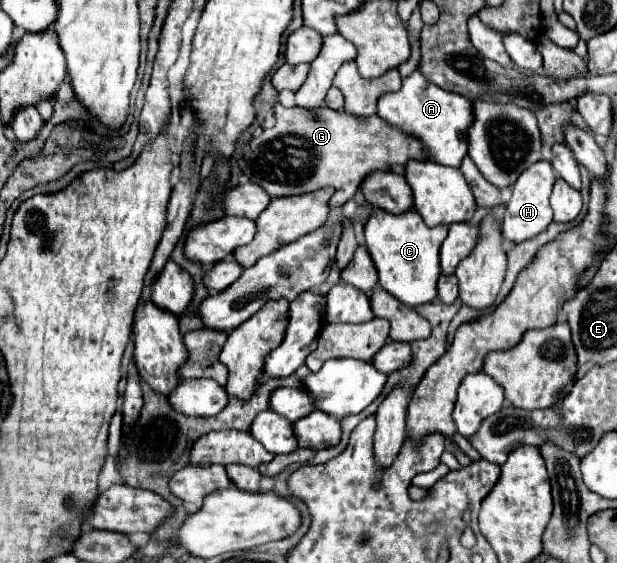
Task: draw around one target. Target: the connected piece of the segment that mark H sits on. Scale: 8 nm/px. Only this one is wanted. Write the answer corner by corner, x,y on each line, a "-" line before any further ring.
538,161
532,167
528,167
526,171
522,171
522,175
518,177
518,181
512,185
512,199
506,205
506,213
502,219
502,235
506,241
510,243
522,243
526,239
536,237
538,233
546,231
546,227
552,223
552,207
550,207
550,193
552,193
552,185
556,181
556,175
552,171
550,161

